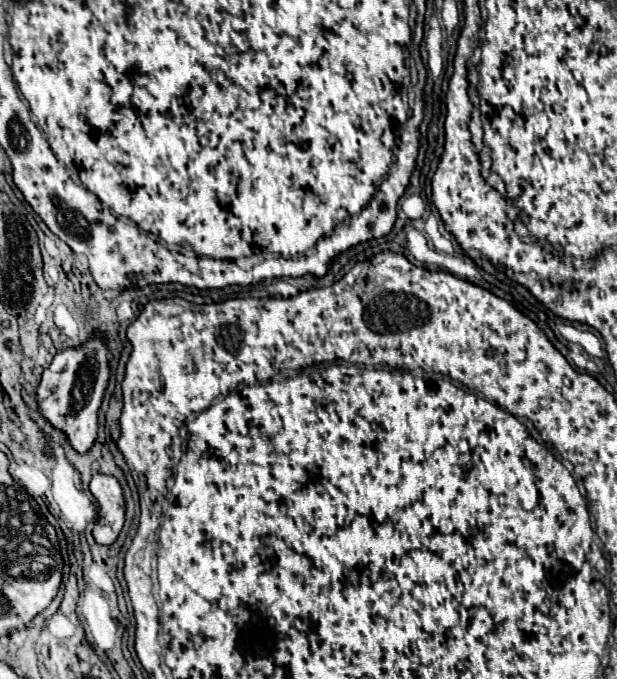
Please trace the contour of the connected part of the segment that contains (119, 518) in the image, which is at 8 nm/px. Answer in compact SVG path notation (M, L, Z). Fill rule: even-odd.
M94 474L90 482L90 492L98 500L98 506L100 506L92 536L98 544L110 546L118 538L124 524L122 488L114 476Z

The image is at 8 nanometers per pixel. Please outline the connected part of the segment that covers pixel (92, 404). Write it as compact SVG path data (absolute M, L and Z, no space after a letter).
M90 340L80 348L68 348L54 356L52 364L44 370L36 390L36 402L42 416L56 430L62 430L68 444L78 454L88 454L96 442L98 408L102 404L104 388L108 384L108 350L102 340Z

